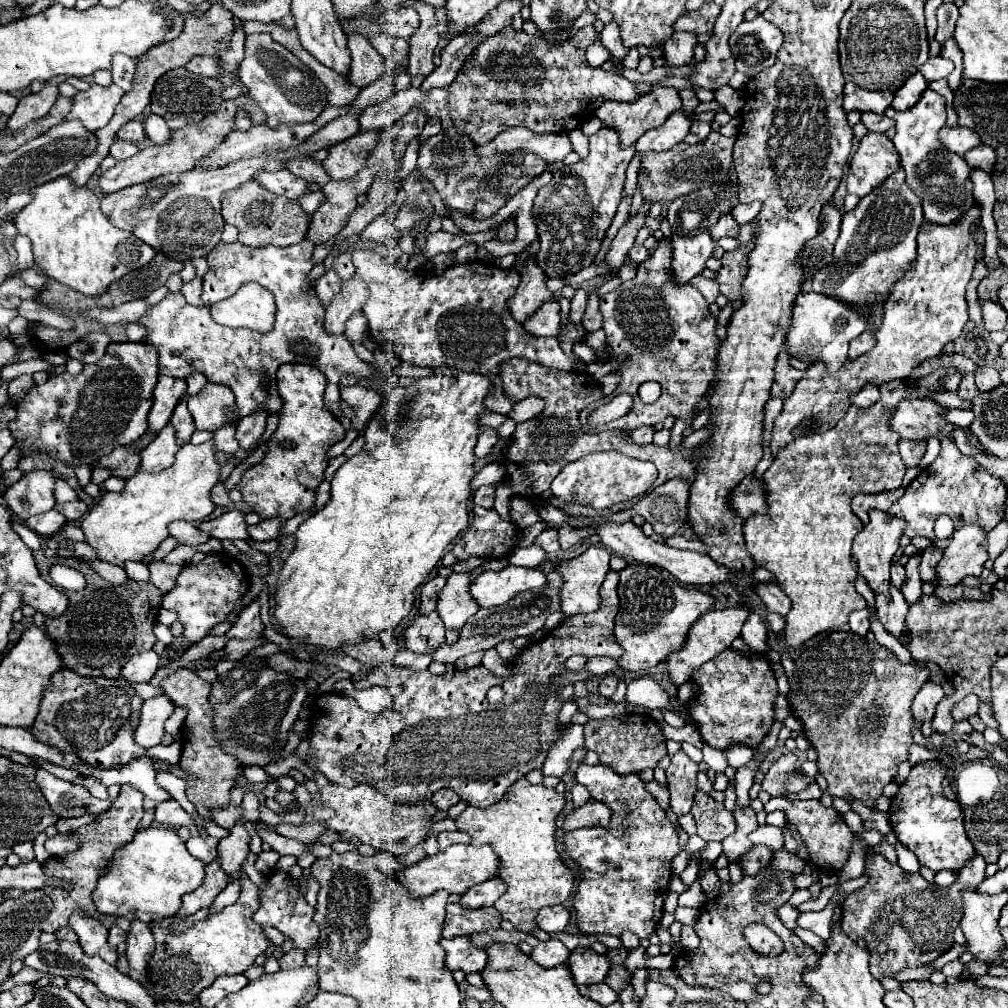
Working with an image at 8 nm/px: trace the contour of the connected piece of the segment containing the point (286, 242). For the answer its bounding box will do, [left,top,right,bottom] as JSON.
[221,180,309,246]

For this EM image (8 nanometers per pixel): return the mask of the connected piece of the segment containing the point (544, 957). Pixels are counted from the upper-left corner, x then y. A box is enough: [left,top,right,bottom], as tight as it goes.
[531,940,569,968]

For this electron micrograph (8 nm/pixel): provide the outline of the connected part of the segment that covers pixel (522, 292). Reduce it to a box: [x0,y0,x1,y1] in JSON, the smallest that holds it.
[507,254,551,324]

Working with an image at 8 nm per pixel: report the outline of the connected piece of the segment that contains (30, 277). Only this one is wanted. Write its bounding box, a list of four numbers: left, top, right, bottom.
[21,268,47,290]

